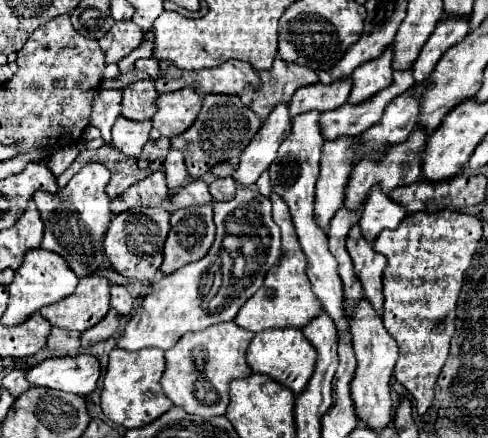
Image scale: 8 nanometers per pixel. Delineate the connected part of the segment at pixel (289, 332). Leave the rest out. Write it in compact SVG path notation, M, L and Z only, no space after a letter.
M268 329L254 335L248 347L248 365L254 373L264 373L286 385L294 395L302 393L316 369L316 349L300 329Z

